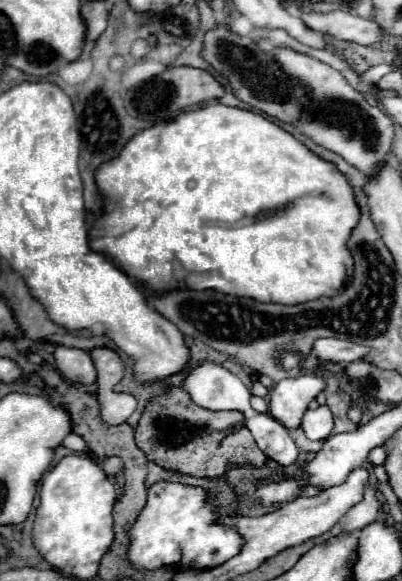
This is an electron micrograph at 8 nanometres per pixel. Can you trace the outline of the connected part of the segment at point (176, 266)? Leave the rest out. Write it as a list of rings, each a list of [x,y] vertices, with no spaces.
[[[211,104],[193,112],[183,112],[171,122],[155,124],[149,130],[143,130],[127,142],[123,148],[123,154],[115,158],[115,162],[107,162],[95,170],[95,180],[99,190],[103,190],[105,198],[111,198],[111,210],[107,210],[107,218],[99,218],[91,232],[91,248],[103,252],[113,264],[123,268],[129,276],[135,276],[137,280],[149,284],[151,290],[171,290],[171,288],[191,288],[191,290],[219,290],[223,294],[233,296],[245,296],[255,298],[257,302],[279,302],[285,306],[313,302],[323,296],[335,296],[345,290],[345,286],[353,278],[355,260],[347,248],[347,242],[359,224],[361,210],[355,202],[353,188],[349,184],[349,178],[337,170],[333,162],[327,162],[313,154],[303,142],[293,138],[287,130],[271,122],[267,116],[243,110],[243,108],[231,108],[223,104]]]

